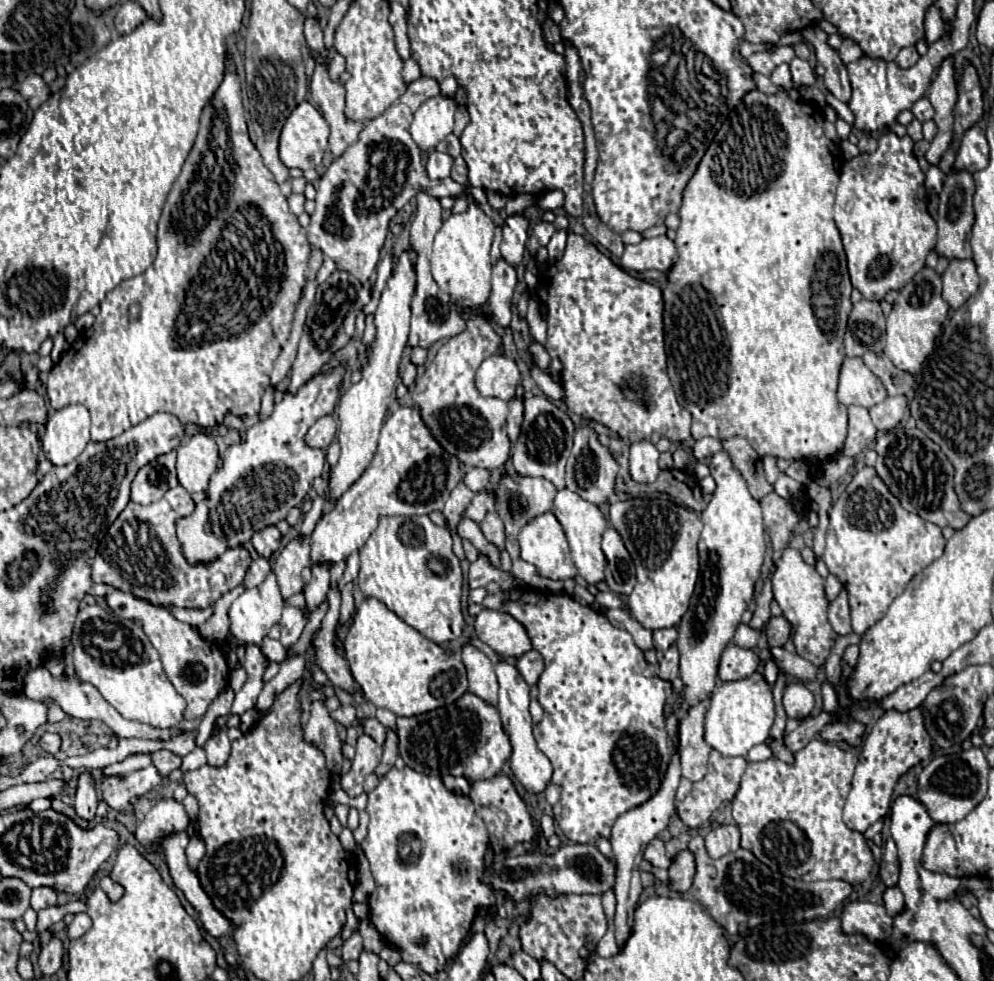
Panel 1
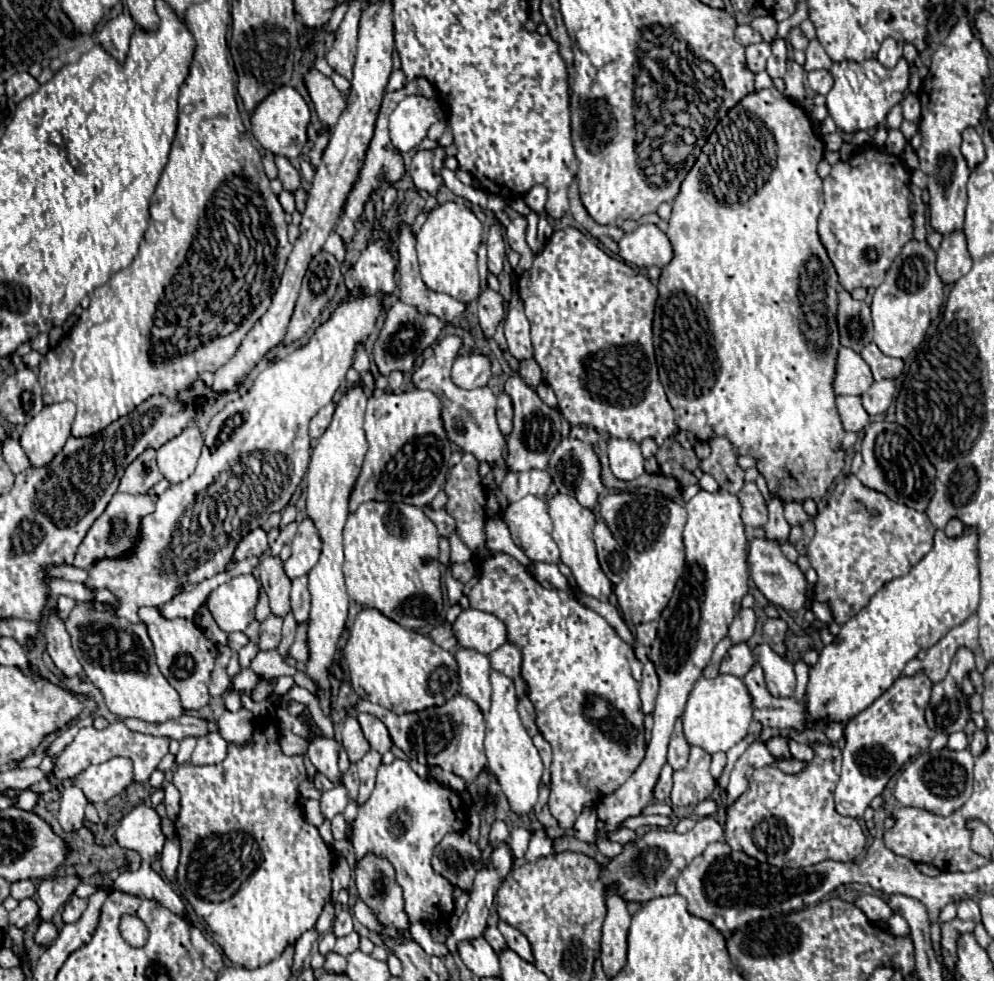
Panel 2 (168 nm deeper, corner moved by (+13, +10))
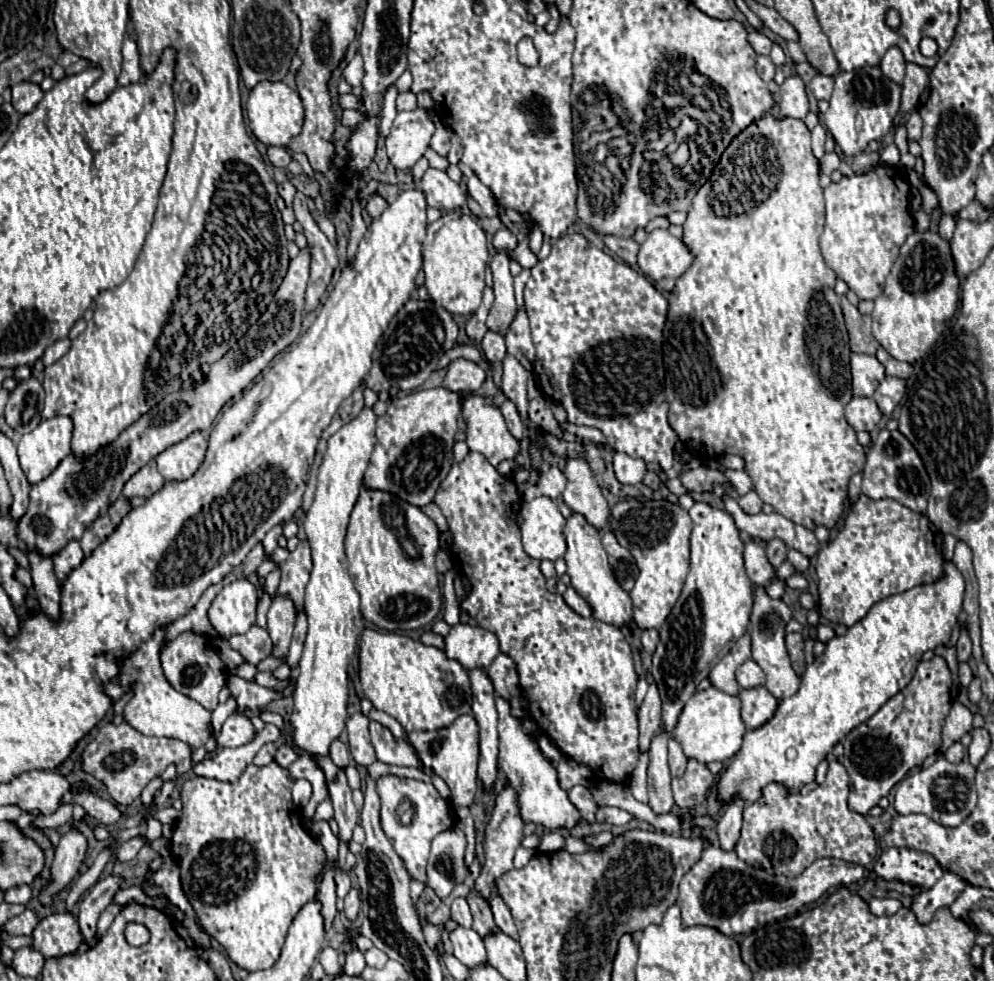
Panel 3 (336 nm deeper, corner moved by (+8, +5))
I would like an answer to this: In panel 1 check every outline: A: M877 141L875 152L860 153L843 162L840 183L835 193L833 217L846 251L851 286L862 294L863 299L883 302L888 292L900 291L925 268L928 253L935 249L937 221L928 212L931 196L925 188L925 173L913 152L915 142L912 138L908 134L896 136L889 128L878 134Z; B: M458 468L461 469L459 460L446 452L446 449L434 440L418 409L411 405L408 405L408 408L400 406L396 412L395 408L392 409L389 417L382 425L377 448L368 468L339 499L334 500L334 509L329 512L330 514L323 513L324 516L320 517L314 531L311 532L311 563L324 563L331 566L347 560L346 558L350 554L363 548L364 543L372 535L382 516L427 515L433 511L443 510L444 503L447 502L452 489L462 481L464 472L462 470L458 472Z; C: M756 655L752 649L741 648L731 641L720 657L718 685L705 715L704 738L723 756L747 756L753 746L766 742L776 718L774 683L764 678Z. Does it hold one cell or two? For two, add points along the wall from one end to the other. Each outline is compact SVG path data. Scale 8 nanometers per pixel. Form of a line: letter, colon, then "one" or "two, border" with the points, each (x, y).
A: one
B: one
C: two, border (759, 670), (757, 669), (750, 675), (739, 679), (721, 680), (718, 682)

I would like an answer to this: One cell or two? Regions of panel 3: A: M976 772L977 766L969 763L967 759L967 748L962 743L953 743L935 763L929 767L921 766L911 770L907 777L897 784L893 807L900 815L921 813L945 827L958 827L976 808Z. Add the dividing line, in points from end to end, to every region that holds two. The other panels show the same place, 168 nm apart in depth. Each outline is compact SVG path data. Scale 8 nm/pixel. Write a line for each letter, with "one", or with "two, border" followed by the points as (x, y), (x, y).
A: two, border (942, 756), (951, 762), (966, 759)

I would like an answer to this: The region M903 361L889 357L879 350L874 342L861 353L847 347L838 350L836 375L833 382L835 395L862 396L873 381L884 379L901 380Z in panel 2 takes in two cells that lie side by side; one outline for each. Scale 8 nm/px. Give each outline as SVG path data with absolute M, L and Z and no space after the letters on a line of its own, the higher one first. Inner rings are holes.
M874 342L863 348L861 356L870 366L874 381L884 379L894 379L899 381L903 378L903 376L901 376L901 372L904 371L904 360L883 354Z
M840 347L833 382L835 395L862 396L873 381L870 366L863 360L861 353Z

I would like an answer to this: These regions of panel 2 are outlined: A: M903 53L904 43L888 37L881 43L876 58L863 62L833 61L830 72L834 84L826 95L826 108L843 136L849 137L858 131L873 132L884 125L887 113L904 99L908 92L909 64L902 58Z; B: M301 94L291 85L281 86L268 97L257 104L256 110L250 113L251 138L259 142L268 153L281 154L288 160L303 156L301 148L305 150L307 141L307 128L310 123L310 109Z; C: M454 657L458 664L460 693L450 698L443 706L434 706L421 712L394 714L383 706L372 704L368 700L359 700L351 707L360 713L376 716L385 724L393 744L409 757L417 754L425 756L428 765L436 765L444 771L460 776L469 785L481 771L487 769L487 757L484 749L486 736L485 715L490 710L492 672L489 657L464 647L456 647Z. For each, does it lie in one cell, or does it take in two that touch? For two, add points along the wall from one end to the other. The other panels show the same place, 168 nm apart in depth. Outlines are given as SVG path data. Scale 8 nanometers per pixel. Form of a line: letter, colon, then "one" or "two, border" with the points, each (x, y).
A: two, border (876, 58), (886, 67), (893, 67), (901, 58)
B: one
C: two, border (459, 693), (466, 695), (484, 715)

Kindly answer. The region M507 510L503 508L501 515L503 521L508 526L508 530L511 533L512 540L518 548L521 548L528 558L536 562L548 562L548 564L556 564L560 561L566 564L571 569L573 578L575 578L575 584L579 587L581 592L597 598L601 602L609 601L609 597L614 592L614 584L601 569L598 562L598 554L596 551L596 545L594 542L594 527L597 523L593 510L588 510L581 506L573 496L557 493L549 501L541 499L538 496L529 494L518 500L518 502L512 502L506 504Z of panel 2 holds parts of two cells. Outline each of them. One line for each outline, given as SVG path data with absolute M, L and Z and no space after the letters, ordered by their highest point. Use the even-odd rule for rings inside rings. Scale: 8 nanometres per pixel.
M557 493L548 501L549 515L553 521L552 537L560 550L560 562L571 569L575 584L581 592L597 598L601 602L609 601L614 592L614 584L601 569L594 542L594 527L597 523L593 510L581 506L573 496Z
M529 494L518 500L506 504L507 510L503 508L501 515L508 526L512 540L518 548L521 548L528 558L536 562L548 562L556 564L560 561L560 550L552 537L553 521L548 511L548 501L538 496Z

